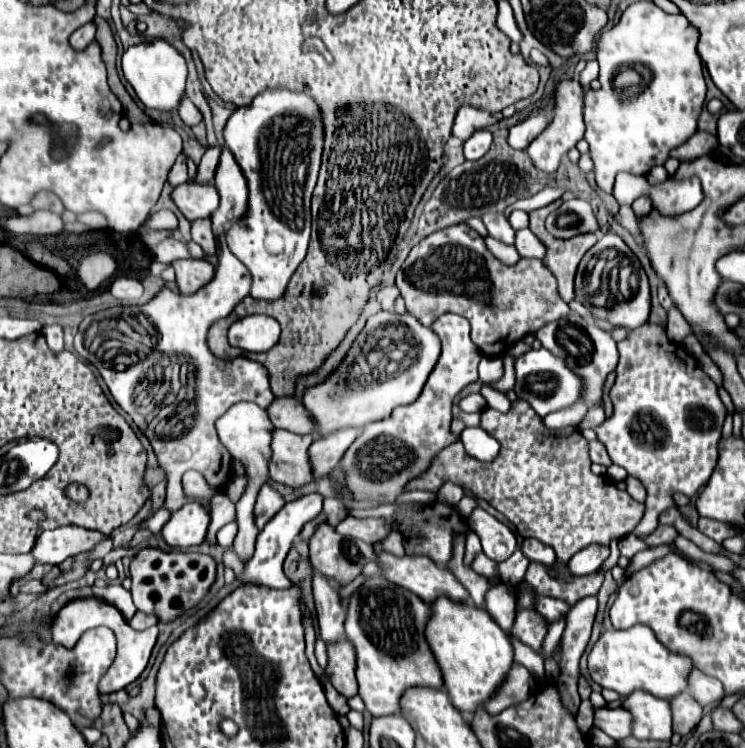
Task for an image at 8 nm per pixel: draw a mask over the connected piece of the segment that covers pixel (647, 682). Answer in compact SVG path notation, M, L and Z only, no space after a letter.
M632 626L628 630L606 630L600 634L598 642L588 654L590 678L602 688L610 688L620 696L632 694L632 690L650 692L656 698L670 700L674 694L686 690L686 674L692 670L688 658L670 654L660 642L656 642L654 632L648 626Z

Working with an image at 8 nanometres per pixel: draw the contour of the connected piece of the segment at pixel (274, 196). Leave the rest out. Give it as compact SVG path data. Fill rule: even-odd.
M266 90L258 94L252 104L238 106L232 112L224 126L224 142L234 154L248 182L248 210L244 218L228 230L228 248L252 274L252 298L280 298L286 290L286 282L304 260L310 242L310 196L316 186L322 156L320 108L306 94L296 94L288 90Z

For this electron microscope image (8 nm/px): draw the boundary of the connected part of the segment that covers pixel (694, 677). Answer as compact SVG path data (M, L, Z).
M692 670L688 674L688 692L698 698L700 706L710 706L716 700L724 698L724 688L716 678L702 674L700 670Z

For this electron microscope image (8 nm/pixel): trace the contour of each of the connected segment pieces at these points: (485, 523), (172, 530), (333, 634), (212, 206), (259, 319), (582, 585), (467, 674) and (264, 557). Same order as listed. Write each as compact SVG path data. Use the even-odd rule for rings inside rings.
M476 506L468 520L470 520L470 528L482 540L484 554L494 562L504 562L518 548L516 534L482 506Z
M188 502L172 514L164 524L162 534L170 546L190 548L202 544L210 524L210 514L200 502Z
M314 574L312 576L312 592L314 592L314 604L316 604L316 616L318 616L322 640L326 644L342 640L344 638L342 622L344 622L346 610L340 606L336 588L320 574Z
M184 182L172 190L170 198L190 222L208 218L218 208L218 192L212 184Z
M266 314L244 316L232 324L232 346L242 350L270 350L278 338L280 324Z
M520 398L516 402L512 402L512 406L506 414L502 414L494 408L484 408L480 418L482 418L480 426L500 442L500 454L492 462L480 462L472 456L468 456L464 452L462 442L458 441L442 448L434 456L434 462L426 468L426 472L422 472L418 478L414 478L412 482L406 484L406 490L438 492L440 486L446 480L452 480L460 486L470 488L478 498L486 500L492 508L496 508L500 514L504 514L508 518L508 522L512 522L516 526L520 536L538 538L540 542L554 548L556 562L552 566L530 562L530 566L526 570L526 580L534 588L536 594L562 598L562 600L570 602L570 606L574 602L578 602L578 598L598 594L598 590L602 586L602 580L604 580L604 574L600 570L596 570L596 572L586 574L586 576L574 576L568 570L570 558L576 552L580 552L582 548L590 546L590 544L612 542L612 540L620 540L622 536L630 534L636 528L636 524L640 522L642 514L644 514L644 504L630 498L630 494L626 490L618 490L610 476L592 474L590 456L588 456L588 440L580 434L580 430L576 426L550 430L550 428L544 426L542 418L532 410L532 406L526 400L520 400ZM550 570L554 570L558 576L552 578Z
M446 596L436 598L430 604L426 640L442 670L444 690L450 702L464 714L474 712L496 692L514 662L514 648L508 634L486 610L476 608L472 602L454 602Z
M306 494L302 498L296 498L296 500L290 500L286 502L280 512L264 526L264 530L258 534L256 538L256 550L254 550L254 556L252 560L246 564L246 570L244 574L240 576L244 582L250 582L250 584L264 584L264 586L270 586L270 588L290 588L292 582L284 576L282 572L282 562L294 542L294 538L300 534L302 526L306 522L310 522L312 518L316 518L320 512L322 512L322 502L324 502L324 496L322 494Z

